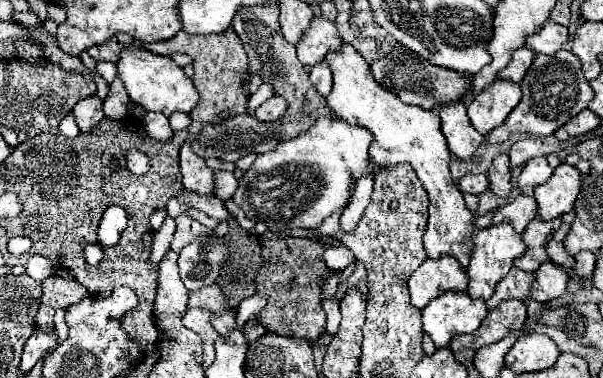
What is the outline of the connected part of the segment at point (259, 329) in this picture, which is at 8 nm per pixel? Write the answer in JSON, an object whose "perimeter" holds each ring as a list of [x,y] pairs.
{"perimeter":[[[258,320],[248,322],[246,324],[246,330],[248,330],[248,332],[246,332],[246,336],[248,336],[248,340],[250,340],[250,342],[256,342],[256,340],[258,340],[258,338],[262,338],[264,334],[268,334],[268,330],[266,330]]]}

